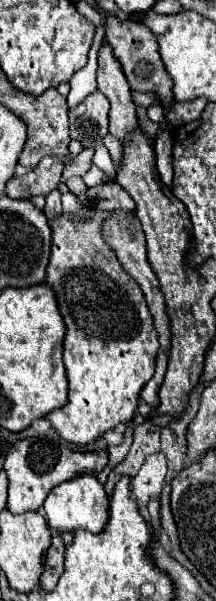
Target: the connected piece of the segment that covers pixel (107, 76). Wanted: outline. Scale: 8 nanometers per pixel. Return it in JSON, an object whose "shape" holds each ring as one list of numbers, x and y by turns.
{"shape":[[110,44,100,46,96,78,98,78,98,90,102,90,102,94,106,94,106,98,110,100,108,130,112,136,124,142,126,134,134,130,134,126,138,126,138,118,136,118,136,106,132,102,132,90,126,82,122,66,112,54]]}

